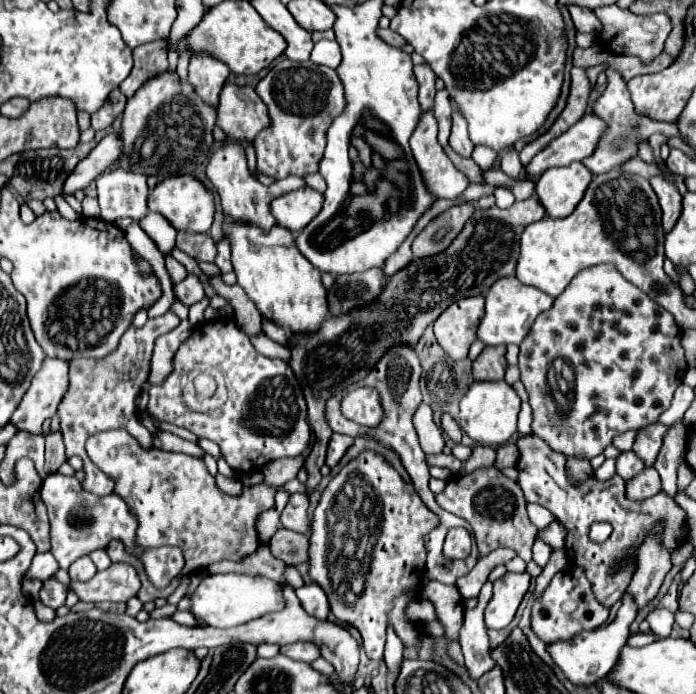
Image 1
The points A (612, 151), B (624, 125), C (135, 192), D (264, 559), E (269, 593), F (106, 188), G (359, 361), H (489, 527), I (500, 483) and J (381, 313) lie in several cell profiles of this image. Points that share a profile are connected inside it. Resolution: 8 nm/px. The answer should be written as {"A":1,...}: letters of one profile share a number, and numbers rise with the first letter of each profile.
{"A":1,"B":1,"C":2,"D":3,"E":4,"F":2,"G":5,"H":6,"I":6,"J":5}

